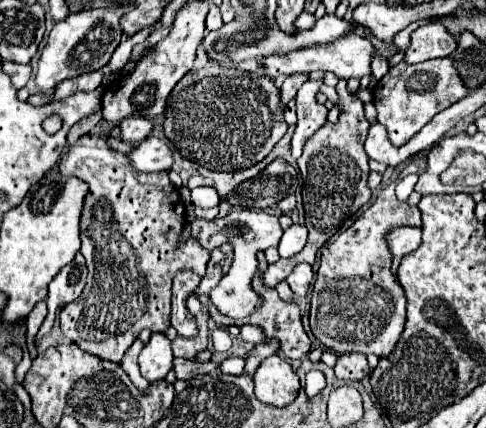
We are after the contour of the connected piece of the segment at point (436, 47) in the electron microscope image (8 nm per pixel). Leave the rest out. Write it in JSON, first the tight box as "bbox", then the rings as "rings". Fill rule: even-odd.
{"bbox":[403,24,457,64],"rings":[[[441,24],[419,26],[411,34],[411,46],[405,52],[403,62],[417,64],[431,58],[443,58],[449,56],[455,48],[457,48],[457,40]]]}

